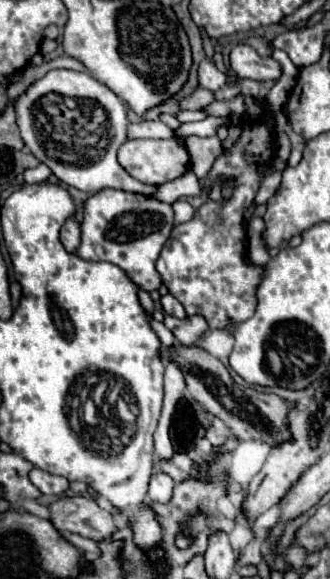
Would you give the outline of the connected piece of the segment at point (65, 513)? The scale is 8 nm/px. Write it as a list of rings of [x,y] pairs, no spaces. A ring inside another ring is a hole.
[[[64,497],[50,505],[54,527],[64,533],[78,533],[96,543],[112,539],[118,531],[116,519],[110,511],[102,509],[94,499]]]

